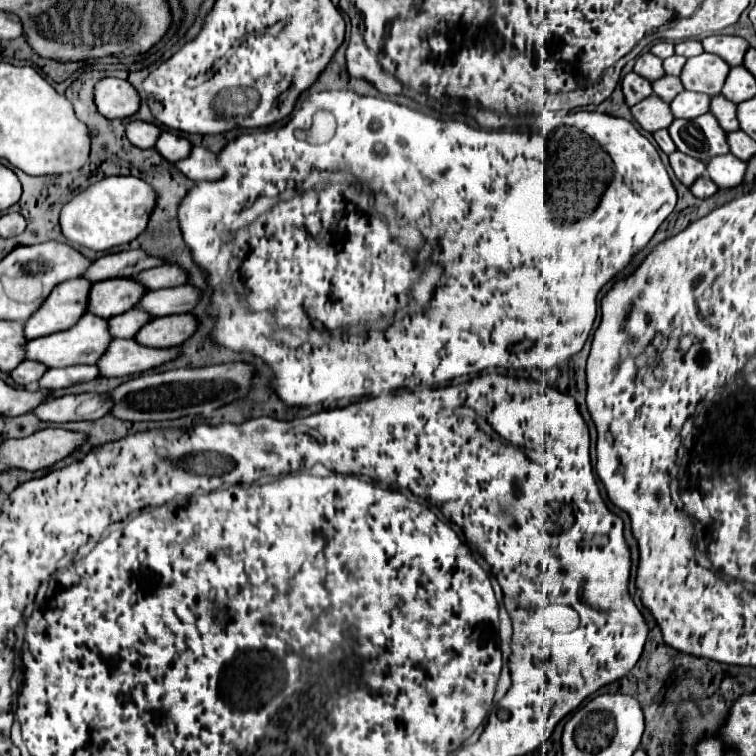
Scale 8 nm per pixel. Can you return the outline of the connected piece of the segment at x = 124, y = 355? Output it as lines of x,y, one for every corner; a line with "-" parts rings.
115,339
97,365
103,377
125,377
161,367
179,357
181,357
181,347
155,349
155,347
145,347
135,339

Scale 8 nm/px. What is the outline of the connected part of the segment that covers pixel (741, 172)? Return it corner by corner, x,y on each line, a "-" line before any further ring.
721,155
707,163
707,175
721,187
721,189
735,189
745,179
747,163
737,159
735,155

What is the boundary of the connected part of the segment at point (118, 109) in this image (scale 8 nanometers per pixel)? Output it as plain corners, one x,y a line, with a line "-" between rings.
101,79
97,83
95,103
107,119
127,119
139,111
141,97
125,79

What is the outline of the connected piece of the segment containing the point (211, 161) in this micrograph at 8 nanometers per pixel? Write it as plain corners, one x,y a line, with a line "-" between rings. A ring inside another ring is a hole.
193,147
189,159
175,165
191,181
219,181
225,175
225,171
217,165
217,155
205,147

